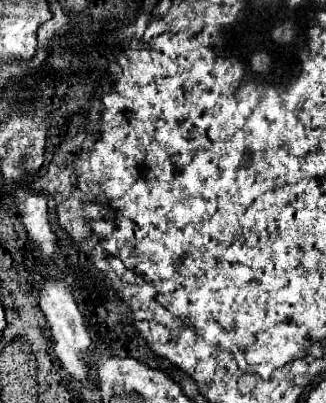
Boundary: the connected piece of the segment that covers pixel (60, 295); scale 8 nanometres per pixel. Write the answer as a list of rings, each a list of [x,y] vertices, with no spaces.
[[[62,280],[42,282],[42,288],[40,288],[40,310],[42,310],[42,314],[44,314],[46,322],[48,322],[48,328],[52,332],[52,340],[54,340],[54,352],[60,358],[64,370],[70,376],[74,376],[76,380],[86,382],[88,380],[88,366],[84,366],[84,362],[78,358],[78,354],[88,350],[90,336],[88,336],[88,330],[84,326],[84,318],[78,312],[78,306],[76,306],[76,302],[72,298],[70,286],[66,282],[62,282]]]

